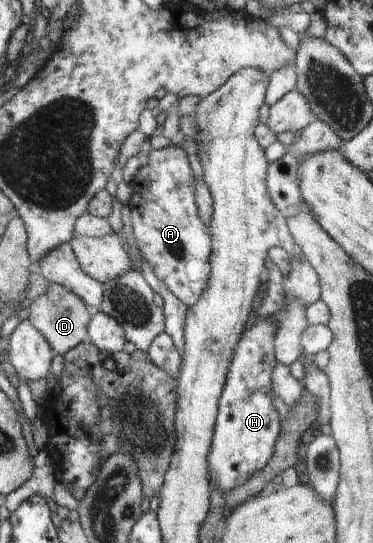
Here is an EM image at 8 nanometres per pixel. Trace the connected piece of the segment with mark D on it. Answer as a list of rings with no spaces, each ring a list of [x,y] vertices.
[[[49,282],[49,284],[48,292],[42,294],[40,298],[32,300],[29,305],[28,320],[36,326],[36,330],[40,330],[40,334],[46,338],[53,352],[63,355],[68,350],[72,350],[78,344],[88,340],[87,326],[92,313],[76,294],[72,294],[70,290],[66,290],[64,286],[59,284],[54,284],[54,282]]]

